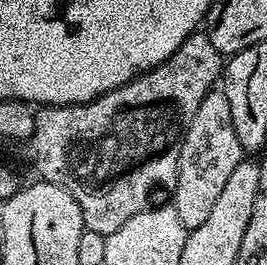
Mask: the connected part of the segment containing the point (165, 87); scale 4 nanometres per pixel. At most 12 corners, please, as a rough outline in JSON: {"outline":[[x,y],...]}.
{"outline":[[198,30],[90,104],[42,107],[38,177],[105,237],[172,201],[222,76]]}

